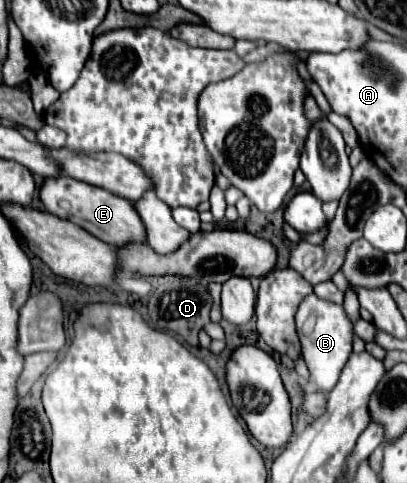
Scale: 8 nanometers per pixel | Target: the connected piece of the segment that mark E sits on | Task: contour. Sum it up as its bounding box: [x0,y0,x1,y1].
[40,177,146,247]

